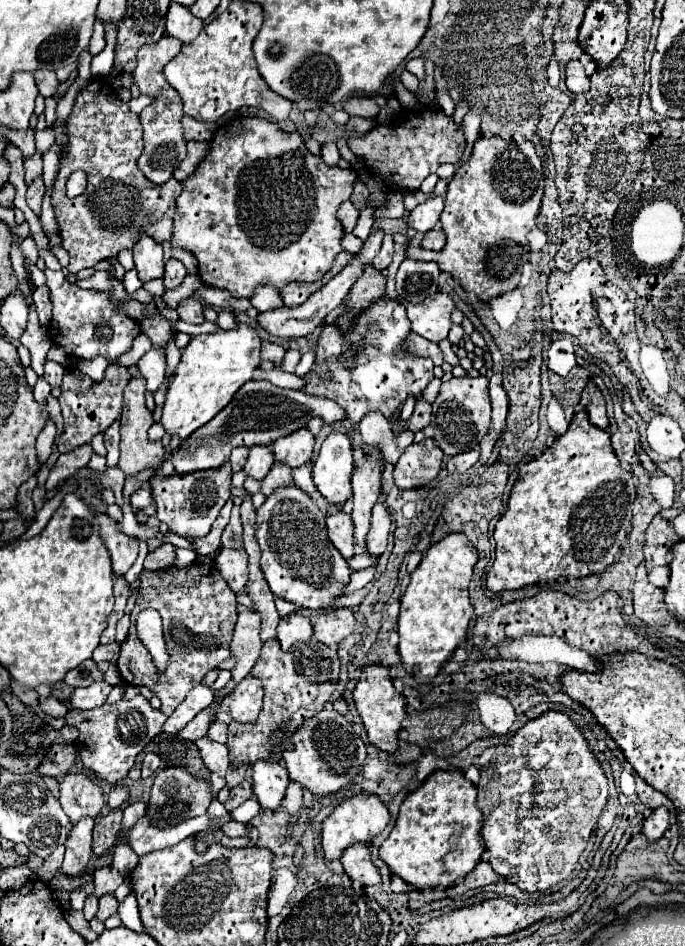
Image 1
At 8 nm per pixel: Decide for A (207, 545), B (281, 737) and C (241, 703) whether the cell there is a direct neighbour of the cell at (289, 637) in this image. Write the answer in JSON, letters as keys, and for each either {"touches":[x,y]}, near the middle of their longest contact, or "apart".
{"A":"apart","B":{"touches":[292,647]},"C":"apart"}

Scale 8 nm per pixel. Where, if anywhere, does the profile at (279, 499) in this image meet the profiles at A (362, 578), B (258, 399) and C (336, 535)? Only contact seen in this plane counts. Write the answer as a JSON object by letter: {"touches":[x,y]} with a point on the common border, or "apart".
{"A":{"touches":[348,582]},"B":"apart","C":{"touches":[332,542]}}

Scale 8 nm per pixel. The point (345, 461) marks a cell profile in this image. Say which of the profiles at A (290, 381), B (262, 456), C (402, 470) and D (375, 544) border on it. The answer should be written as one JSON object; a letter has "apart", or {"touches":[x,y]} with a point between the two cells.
{"A":"apart","B":"apart","C":"apart","D":"apart"}

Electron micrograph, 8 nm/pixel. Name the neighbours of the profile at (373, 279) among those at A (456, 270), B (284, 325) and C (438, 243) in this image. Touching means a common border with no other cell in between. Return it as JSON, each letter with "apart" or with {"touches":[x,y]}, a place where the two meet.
{"A":"apart","B":{"touches":[356,280]},"C":"apart"}

